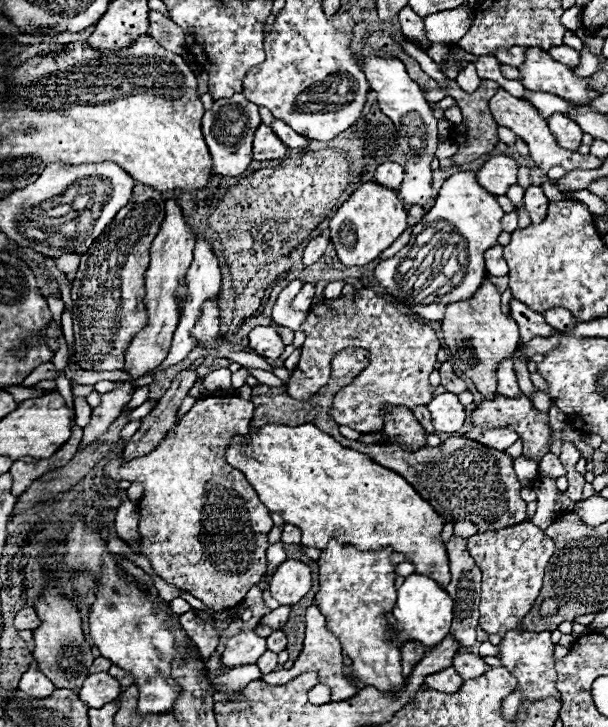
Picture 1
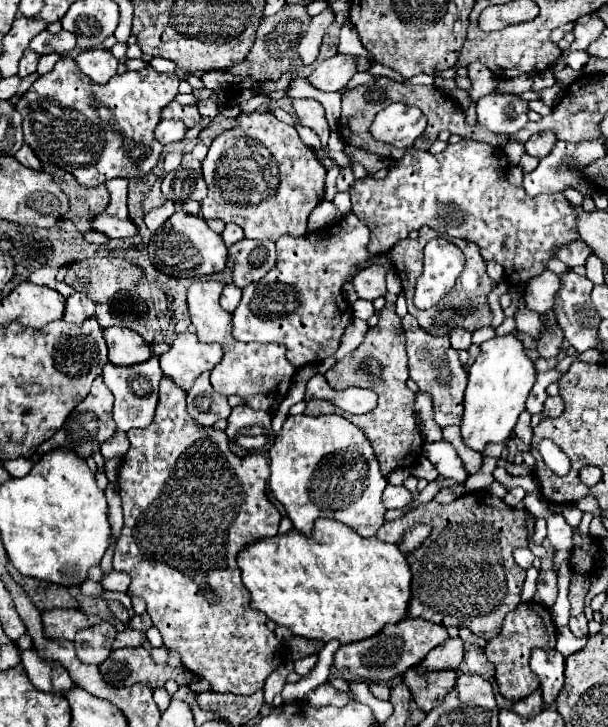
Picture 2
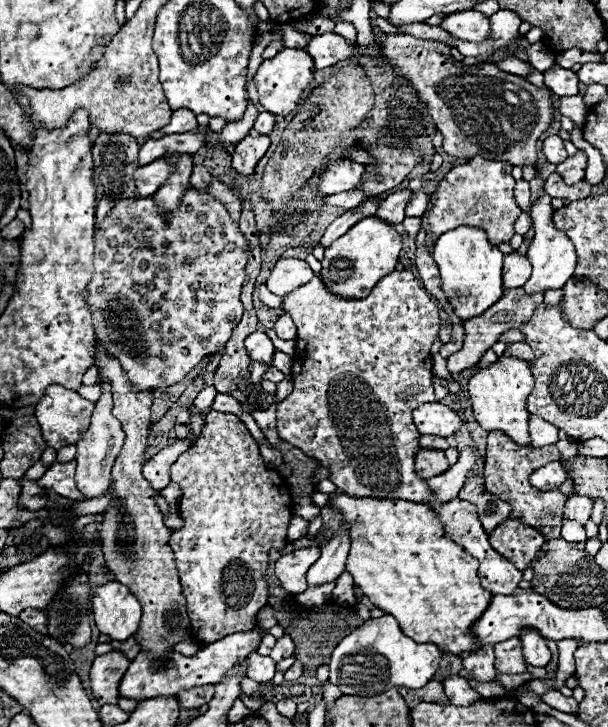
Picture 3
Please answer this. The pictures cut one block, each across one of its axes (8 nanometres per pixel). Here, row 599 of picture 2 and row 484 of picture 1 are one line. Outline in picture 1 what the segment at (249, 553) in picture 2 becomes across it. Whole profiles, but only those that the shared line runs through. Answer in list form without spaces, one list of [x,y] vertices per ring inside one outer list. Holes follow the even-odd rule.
[[[250,424],[248,442],[244,442],[244,436],[240,440],[232,438],[226,450],[226,460],[230,466],[244,472],[252,488],[258,492],[260,500],[272,512],[278,512],[288,524],[294,524],[302,530],[304,546],[324,550],[330,538],[354,544],[358,550],[378,550],[384,546],[392,546],[416,566],[418,574],[426,574],[442,586],[450,582],[448,556],[444,544],[440,542],[440,532],[446,524],[444,518],[438,516],[432,506],[422,500],[400,474],[376,464],[372,458],[358,450],[340,446],[340,442],[336,442],[330,434],[318,430],[314,424],[264,424],[262,428]]]

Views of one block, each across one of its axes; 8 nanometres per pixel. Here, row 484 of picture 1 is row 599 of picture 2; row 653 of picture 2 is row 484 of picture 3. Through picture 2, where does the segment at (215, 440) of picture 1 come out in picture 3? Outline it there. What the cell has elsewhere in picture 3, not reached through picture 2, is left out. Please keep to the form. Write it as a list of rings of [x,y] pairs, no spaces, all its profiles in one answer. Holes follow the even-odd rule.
[[[210,410],[194,446],[180,454],[180,458],[172,464],[170,482],[178,484],[182,490],[180,518],[184,524],[180,530],[172,532],[170,546],[176,556],[182,594],[194,628],[192,636],[210,644],[226,634],[252,630],[256,626],[258,610],[268,604],[264,580],[268,554],[270,550],[280,550],[288,544],[286,530],[292,518],[292,498],[286,488],[286,480],[264,464],[258,442],[250,436],[238,416]]]

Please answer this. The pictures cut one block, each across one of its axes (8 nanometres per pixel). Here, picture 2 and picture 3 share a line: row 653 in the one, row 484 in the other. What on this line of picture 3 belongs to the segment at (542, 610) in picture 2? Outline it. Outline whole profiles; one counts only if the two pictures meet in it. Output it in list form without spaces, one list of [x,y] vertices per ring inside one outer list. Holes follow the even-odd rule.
[[[492,430],[488,434],[488,452],[486,452],[486,466],[484,466],[484,484],[486,490],[492,494],[498,494],[502,500],[506,500],[512,508],[512,518],[518,518],[542,532],[548,540],[560,538],[560,526],[562,526],[562,510],[566,504],[566,496],[560,490],[538,490],[530,486],[528,478],[534,470],[546,466],[548,462],[560,460],[560,452],[555,445],[544,446],[539,449],[531,446],[518,446],[512,442],[506,434],[500,430]]]

